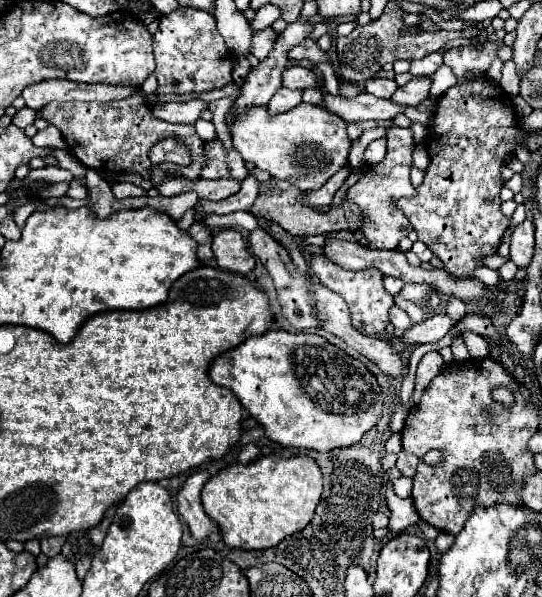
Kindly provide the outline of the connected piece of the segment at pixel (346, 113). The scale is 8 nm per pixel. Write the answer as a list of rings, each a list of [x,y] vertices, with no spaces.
[[[324,93],[326,109],[340,115],[346,123],[364,121],[364,119],[394,119],[406,111],[404,105],[398,105],[390,99],[378,99],[370,93],[362,93],[360,97],[344,99],[338,95]]]

